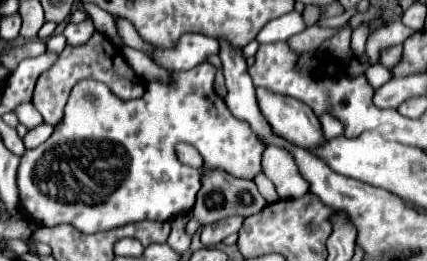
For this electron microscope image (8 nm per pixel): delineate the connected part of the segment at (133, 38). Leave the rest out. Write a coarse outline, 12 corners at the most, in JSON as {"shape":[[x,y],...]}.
{"shape":[[115,18],[115,26],[125,46],[147,54],[145,40],[129,20]]}

